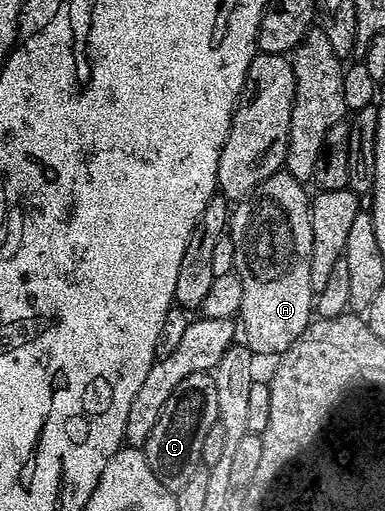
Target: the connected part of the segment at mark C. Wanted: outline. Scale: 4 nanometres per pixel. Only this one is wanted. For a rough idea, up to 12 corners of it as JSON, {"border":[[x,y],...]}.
{"border":[[188,374],[144,449],[175,493],[203,467],[218,423],[216,382]]}

